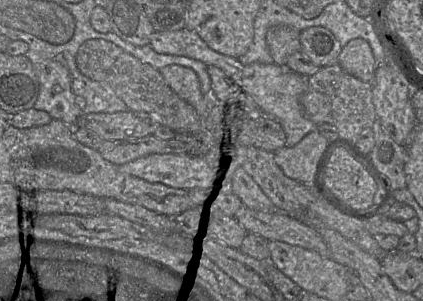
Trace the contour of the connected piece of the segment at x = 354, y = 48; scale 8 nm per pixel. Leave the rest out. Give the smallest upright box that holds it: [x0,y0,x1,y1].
[338,38,376,82]

